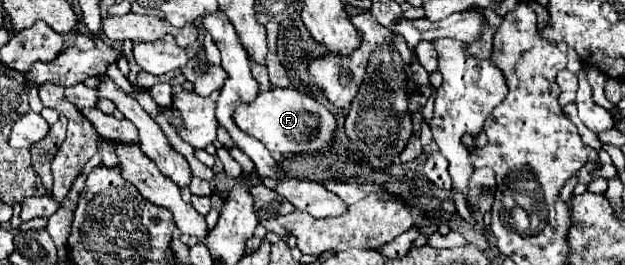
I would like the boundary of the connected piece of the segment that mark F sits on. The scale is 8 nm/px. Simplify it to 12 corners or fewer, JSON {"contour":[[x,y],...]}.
{"contour":[[298,89],[264,91],[234,121],[282,155],[332,145],[336,117]]}

